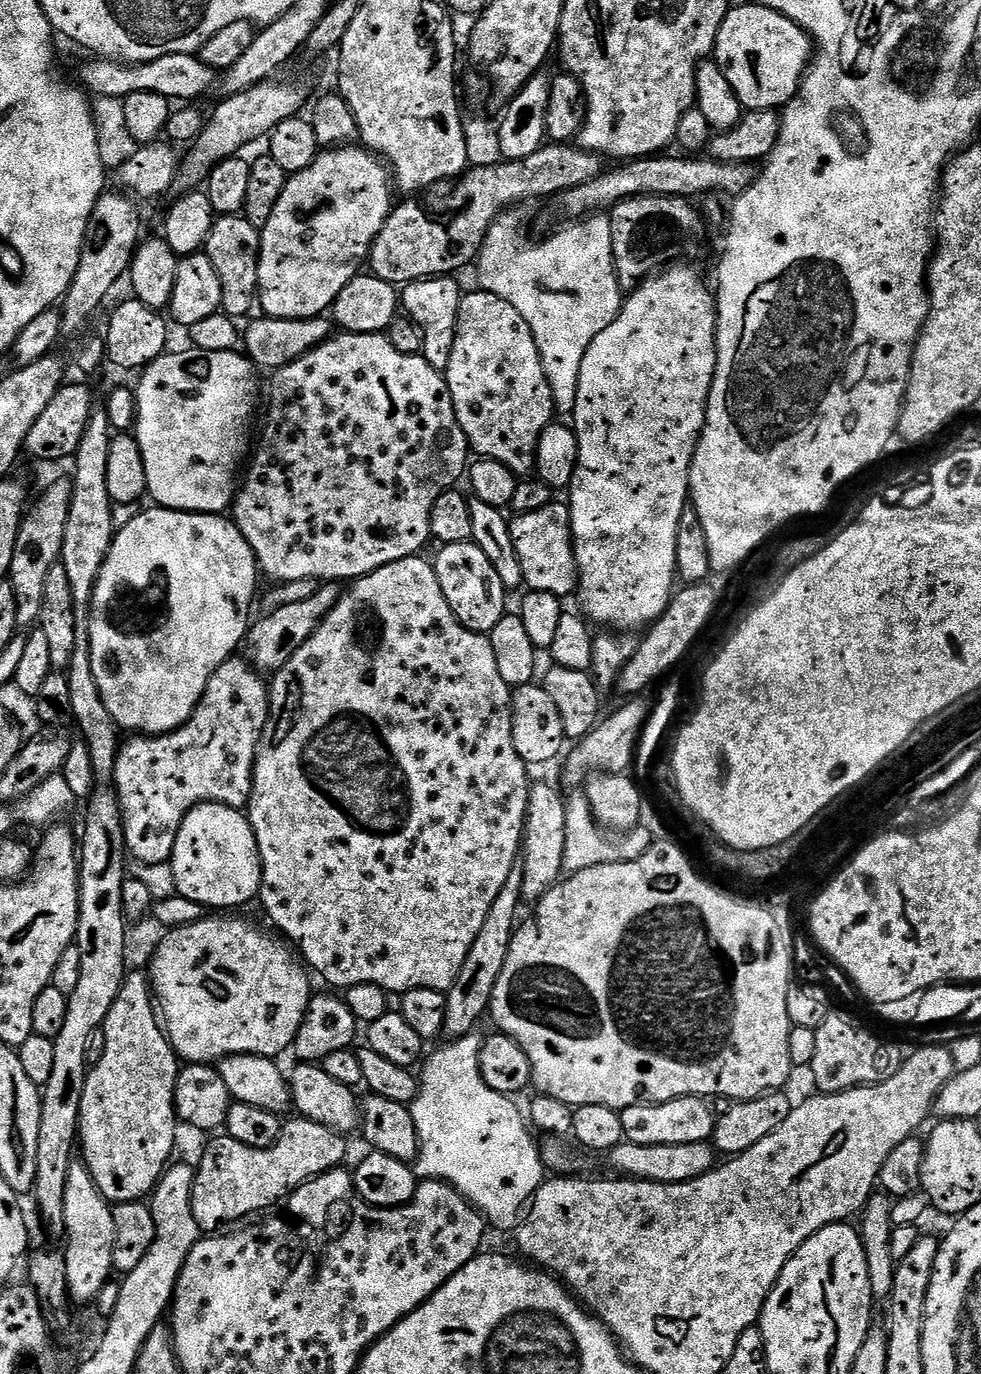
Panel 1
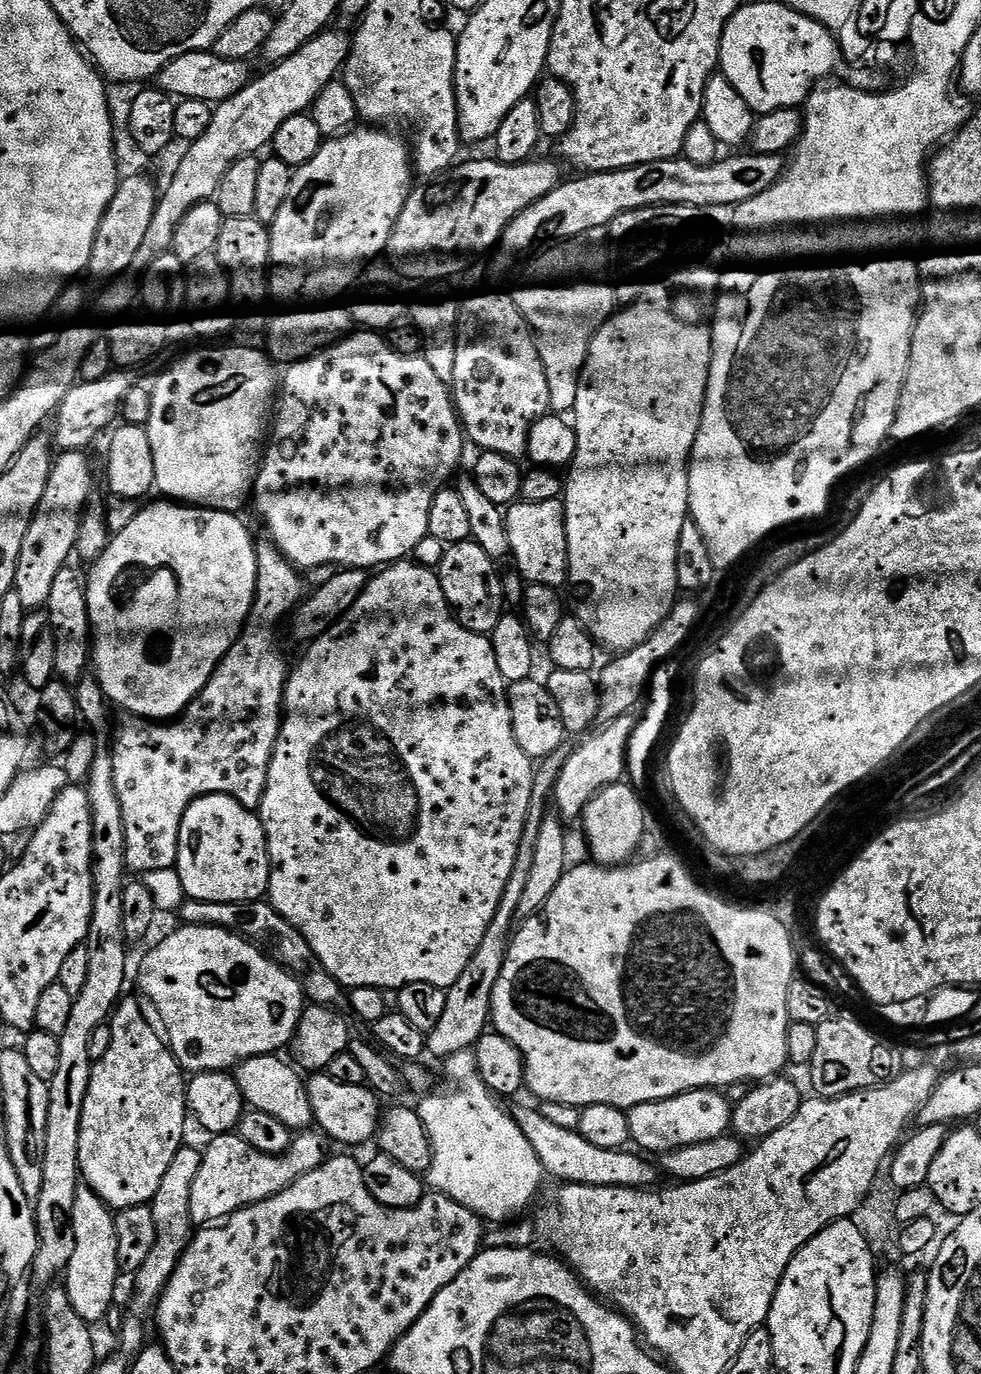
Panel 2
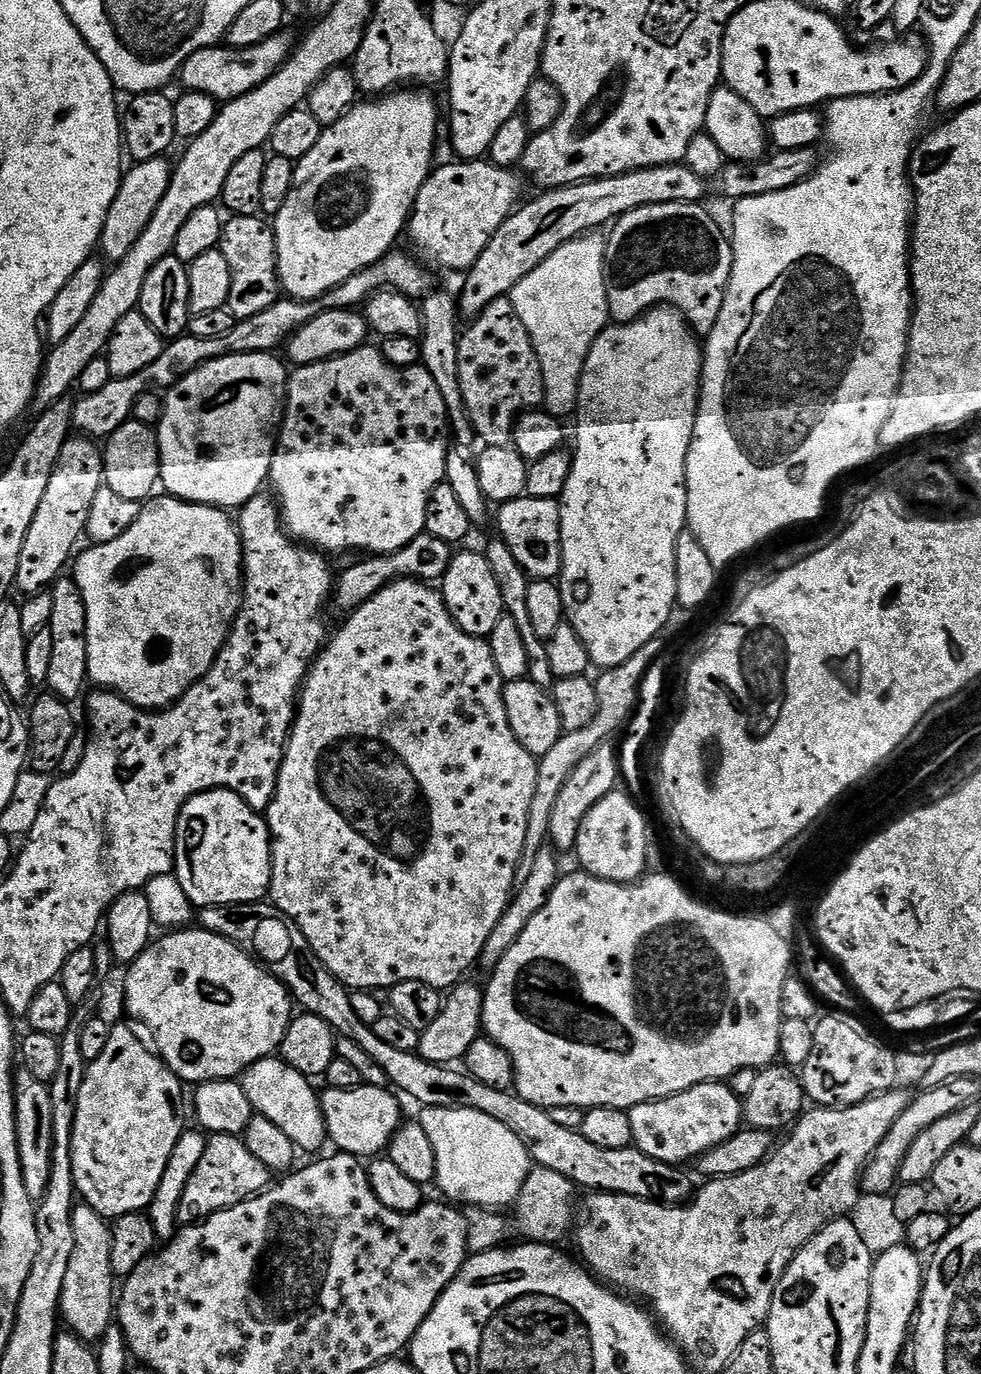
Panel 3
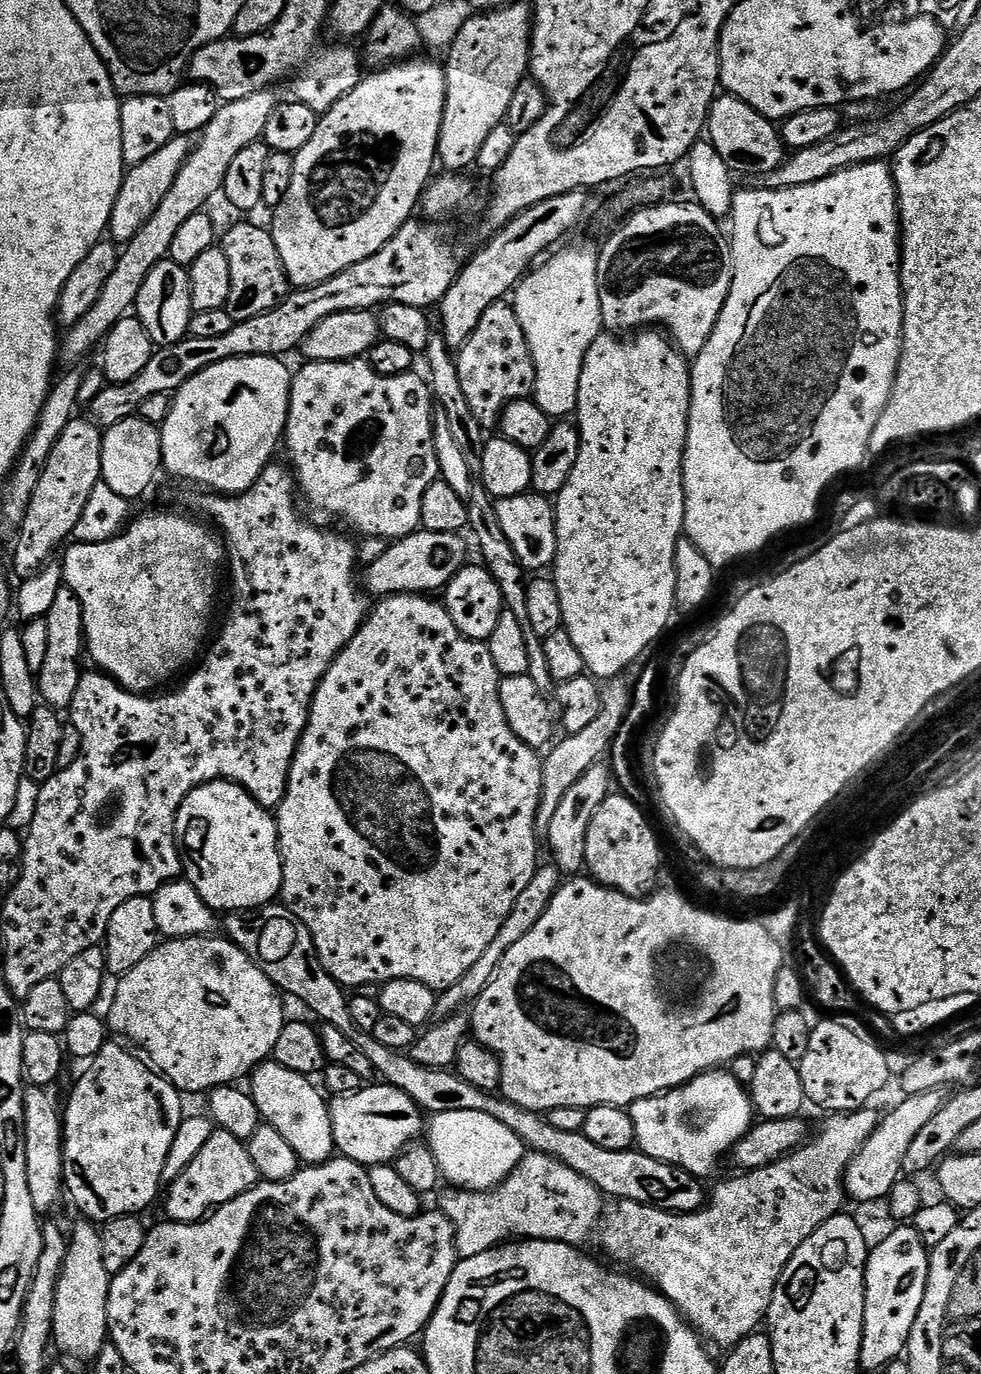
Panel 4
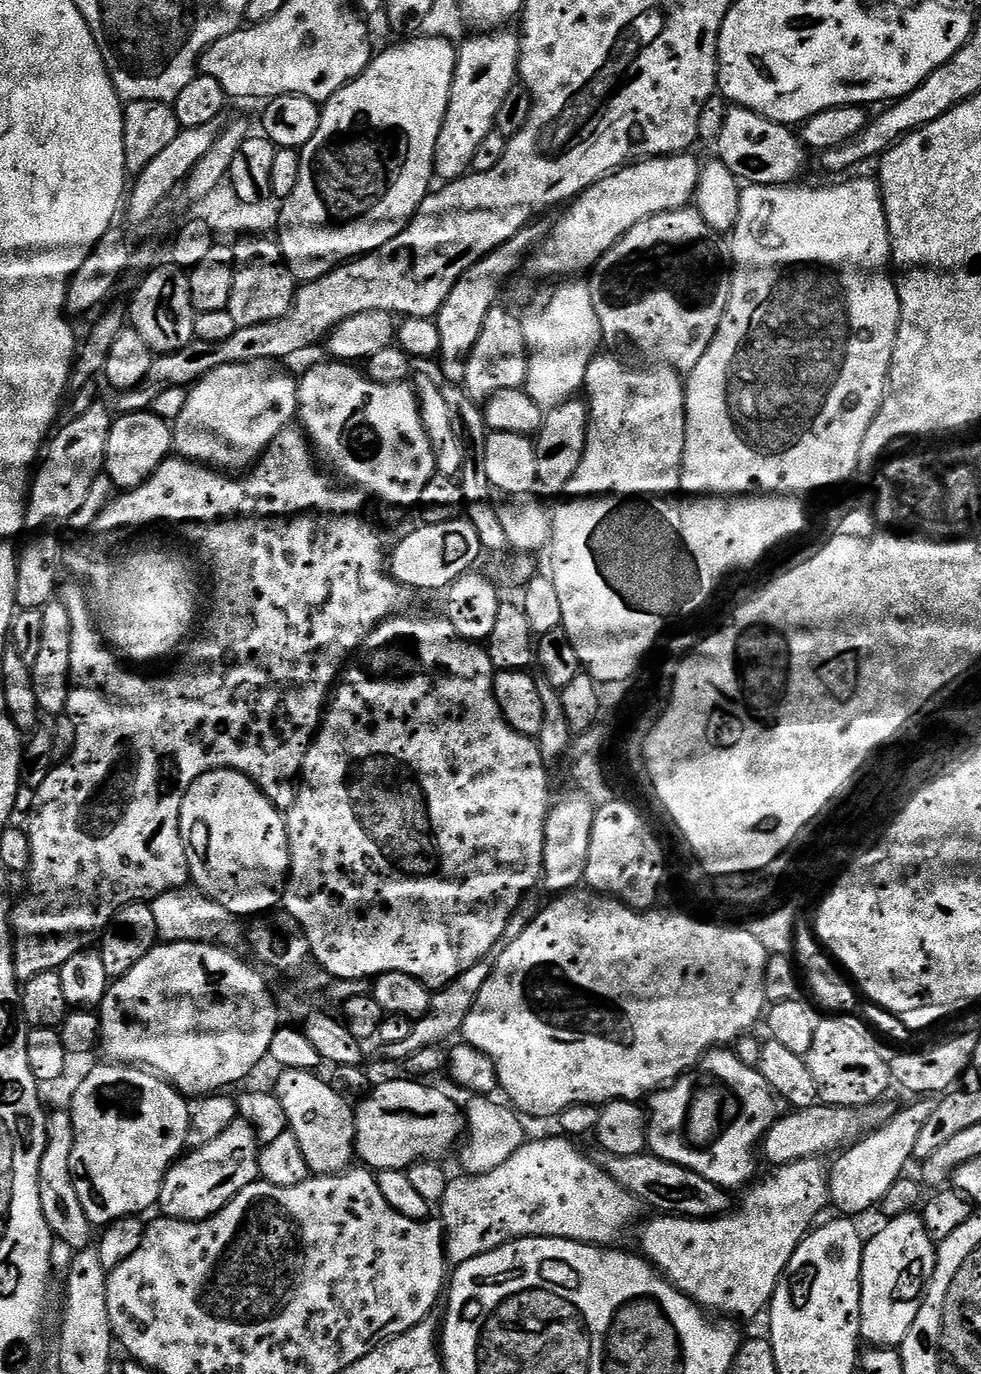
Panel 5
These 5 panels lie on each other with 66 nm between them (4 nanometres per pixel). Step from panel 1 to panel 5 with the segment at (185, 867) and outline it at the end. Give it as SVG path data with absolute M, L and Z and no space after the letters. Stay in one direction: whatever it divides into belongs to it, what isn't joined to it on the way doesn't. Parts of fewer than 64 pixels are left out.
M219 768L213 772L202 774L190 786L190 790L184 795L182 802L182 810L180 811L180 837L184 839L186 846L186 858L188 859L188 874L191 883L197 884L199 891L203 895L208 896L214 902L218 902L218 906L222 906L226 910L230 910L230 914L237 918L255 918L261 914L268 914L273 911L272 908L281 903L284 894L284 885L288 875L288 867L292 861L292 855L288 849L288 826L286 823L285 813L279 812L270 802L270 798L266 798L266 794L262 794L260 787L254 783L246 774L236 772L233 768Z

